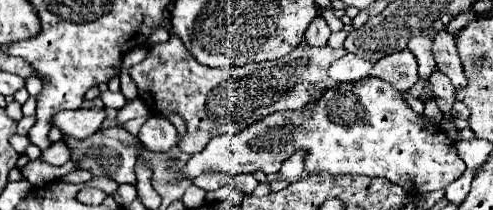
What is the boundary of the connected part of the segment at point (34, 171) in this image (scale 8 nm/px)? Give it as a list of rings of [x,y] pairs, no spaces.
[[[41,158],[31,160],[23,168],[19,168],[19,172],[23,174],[23,178],[29,180],[33,186],[43,186],[43,184],[53,182],[55,178],[59,178],[59,176],[63,176],[67,172],[73,172],[73,170],[75,170],[73,162],[69,162],[69,164],[61,166],[61,168],[53,168],[51,164],[45,164]]]

